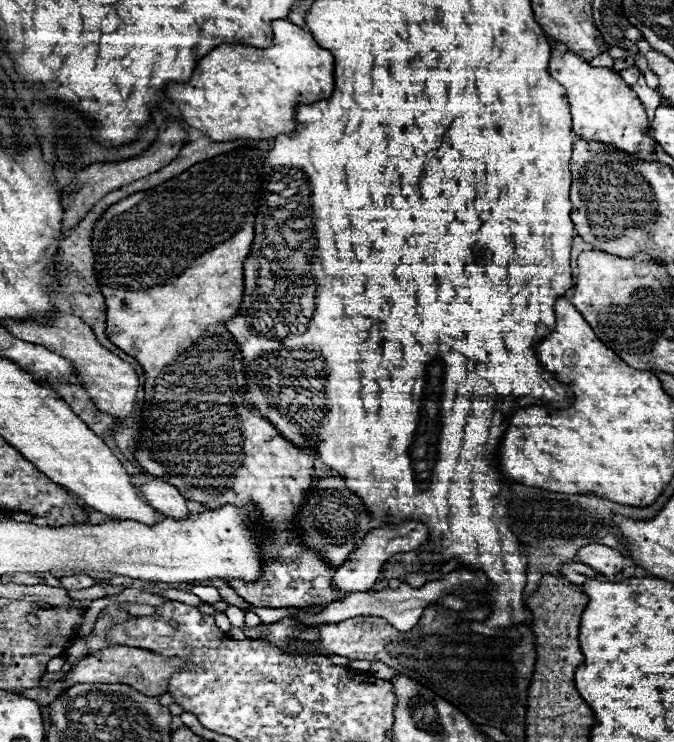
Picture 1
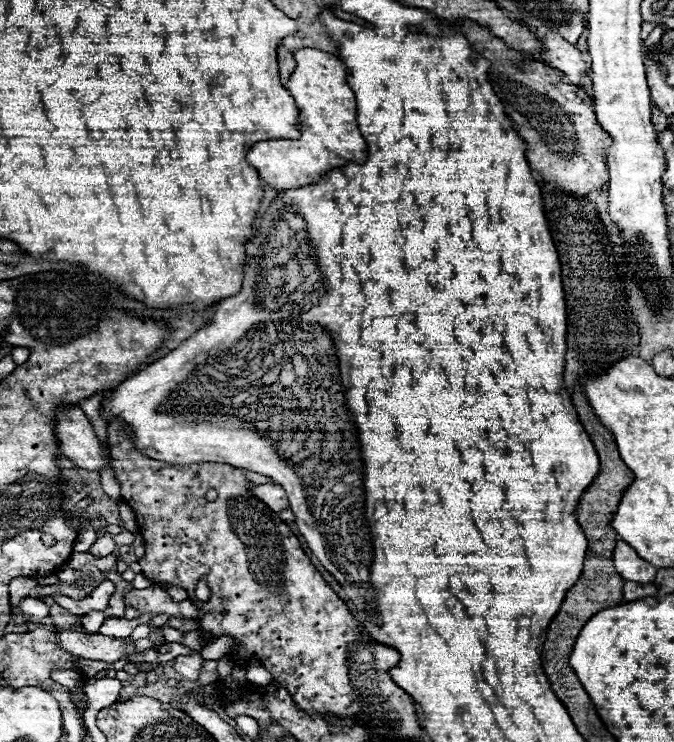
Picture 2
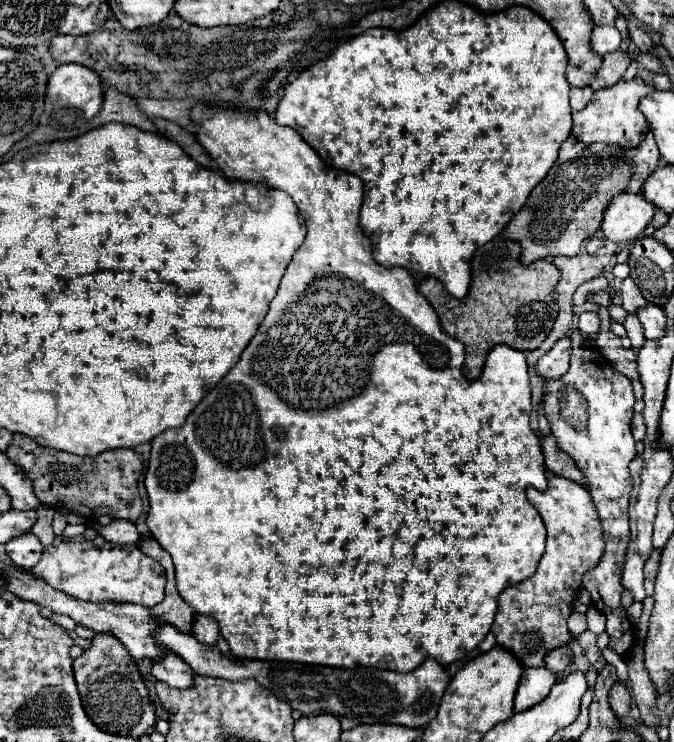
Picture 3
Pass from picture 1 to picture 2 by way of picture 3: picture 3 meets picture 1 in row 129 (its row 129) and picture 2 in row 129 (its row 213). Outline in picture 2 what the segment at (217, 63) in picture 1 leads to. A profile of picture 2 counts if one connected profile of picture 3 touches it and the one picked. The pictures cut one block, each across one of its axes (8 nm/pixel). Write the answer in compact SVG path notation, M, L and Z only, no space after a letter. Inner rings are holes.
M300 48L294 52L294 58L296 70L288 80L288 92L300 110L302 134L296 140L258 142L246 154L246 160L258 170L260 180L276 190L314 184L330 168L366 158L366 142L356 124L354 92L346 84L346 66L336 56L316 48Z

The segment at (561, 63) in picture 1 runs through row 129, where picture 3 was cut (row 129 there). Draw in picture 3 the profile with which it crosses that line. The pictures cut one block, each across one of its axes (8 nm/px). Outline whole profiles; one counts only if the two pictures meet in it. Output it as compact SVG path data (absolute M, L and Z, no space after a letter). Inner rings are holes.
M634 78L630 82L620 80L612 88L594 92L592 102L584 110L572 112L572 120L574 120L572 136L582 144L602 142L602 144L616 144L626 150L636 148L646 138L646 132L648 132L648 122L646 122L646 116L638 110L638 102L640 98L648 96L652 88L654 88L652 84L646 84L640 78Z

